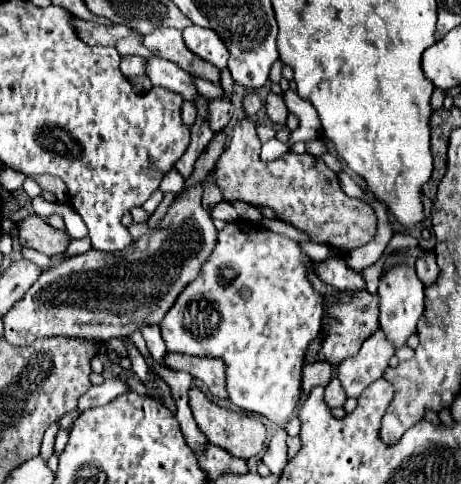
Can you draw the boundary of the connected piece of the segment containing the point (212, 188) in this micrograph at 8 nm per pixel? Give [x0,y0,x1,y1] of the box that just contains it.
[203,180,223,208]

